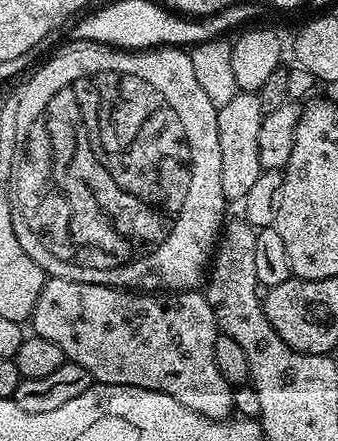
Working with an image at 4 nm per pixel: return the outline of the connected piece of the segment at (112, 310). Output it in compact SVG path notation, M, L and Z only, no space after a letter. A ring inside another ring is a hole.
M54 276L46 279L39 302L35 302L32 324L32 335L51 338L51 342L63 350L68 363L83 366L98 384L135 386L162 392L175 398L175 402L183 402L187 410L195 410L195 414L203 418L226 421L234 415L234 385L229 384L215 367L215 342L219 329L204 291L179 292L173 299L165 294L142 294L136 290L71 282Z

